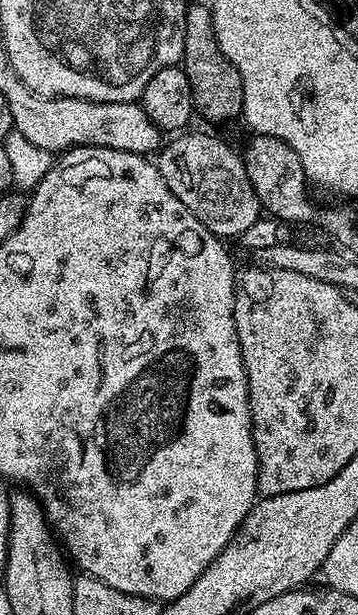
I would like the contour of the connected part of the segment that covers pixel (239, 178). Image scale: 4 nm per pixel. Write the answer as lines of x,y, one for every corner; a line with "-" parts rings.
203,131
187,134
176,134
172,143
162,144
157,155
161,177
165,177
165,185
173,189
185,209
193,212
201,225
220,237
238,237
261,217
259,198
253,193
243,156
215,135
206,135

